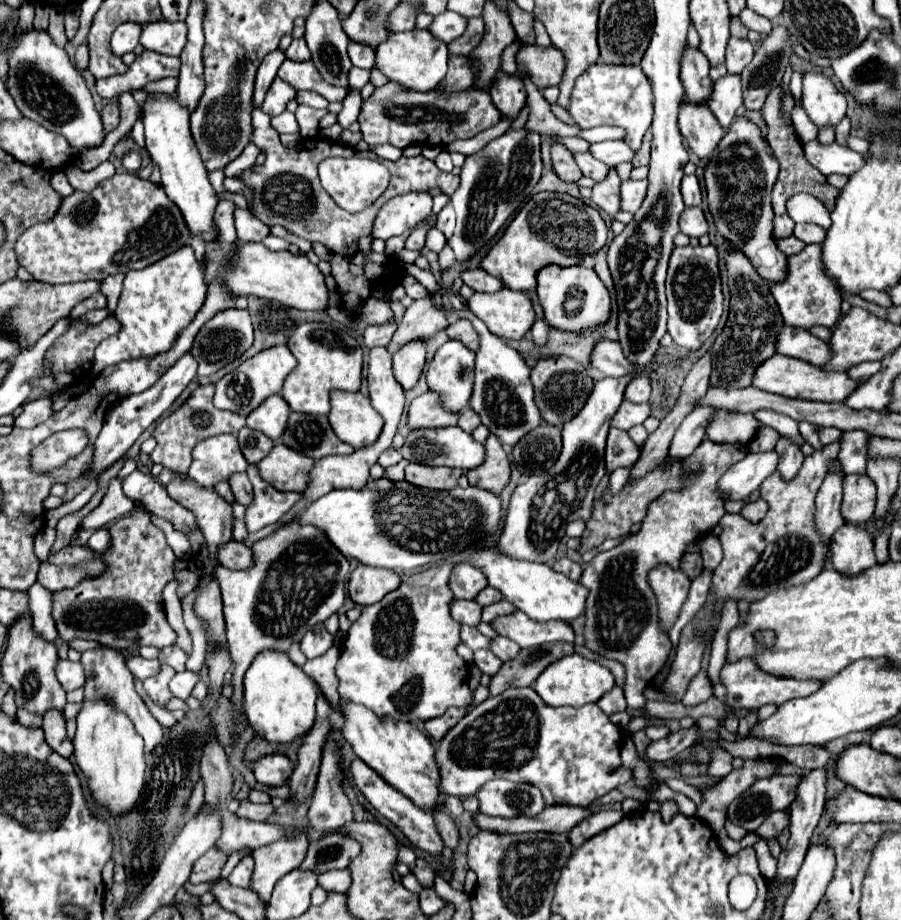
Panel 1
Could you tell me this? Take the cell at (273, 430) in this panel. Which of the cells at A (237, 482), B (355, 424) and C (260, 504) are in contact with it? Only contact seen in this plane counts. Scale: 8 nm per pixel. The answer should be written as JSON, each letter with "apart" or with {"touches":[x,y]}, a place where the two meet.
{"A":"apart","B":"apart","C":"apart"}

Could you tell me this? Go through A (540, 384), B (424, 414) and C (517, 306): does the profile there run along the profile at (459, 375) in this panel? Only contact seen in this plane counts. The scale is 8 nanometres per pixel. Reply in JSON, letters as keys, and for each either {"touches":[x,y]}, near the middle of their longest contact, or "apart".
{"A":"apart","B":{"touches":[441,403]},"C":"apart"}

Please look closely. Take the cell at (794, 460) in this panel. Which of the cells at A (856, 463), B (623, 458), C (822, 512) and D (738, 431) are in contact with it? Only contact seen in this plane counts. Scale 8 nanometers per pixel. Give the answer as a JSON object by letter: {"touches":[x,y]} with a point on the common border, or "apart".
{"A":"apart","B":"apart","C":"apart","D":"apart"}

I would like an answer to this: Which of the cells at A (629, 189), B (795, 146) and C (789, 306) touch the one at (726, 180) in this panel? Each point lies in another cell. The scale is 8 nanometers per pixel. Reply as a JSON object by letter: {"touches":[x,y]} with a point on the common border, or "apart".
{"A":"apart","B":{"touches":[773,185]},"C":{"touches":[784,273]}}

